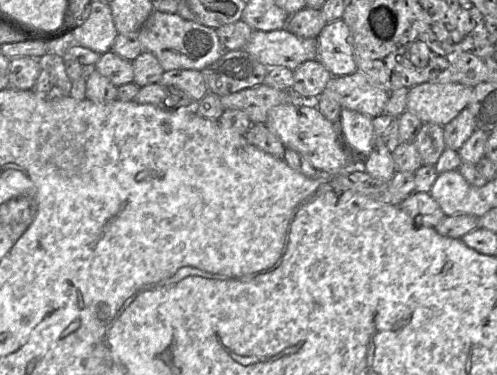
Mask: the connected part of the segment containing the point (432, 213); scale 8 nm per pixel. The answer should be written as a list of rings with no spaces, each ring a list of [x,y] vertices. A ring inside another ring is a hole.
[[[415,191],[398,206],[406,212],[414,222],[424,228],[436,227],[445,217],[439,204],[429,192]]]

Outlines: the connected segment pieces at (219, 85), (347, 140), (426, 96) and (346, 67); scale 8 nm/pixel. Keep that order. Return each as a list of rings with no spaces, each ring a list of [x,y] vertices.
[[[224,50],[220,58],[202,69],[201,73],[208,92],[223,96],[262,84],[268,69],[245,50]]]
[[[342,108],[337,123],[334,123],[342,144],[353,159],[365,160],[375,146],[372,119],[372,117],[360,112]]]
[[[421,83],[409,88],[406,110],[417,116],[423,123],[445,126],[469,105],[473,87],[459,83]]]
[[[342,20],[327,23],[317,37],[317,57],[332,76],[344,76],[357,71],[351,33]]]

